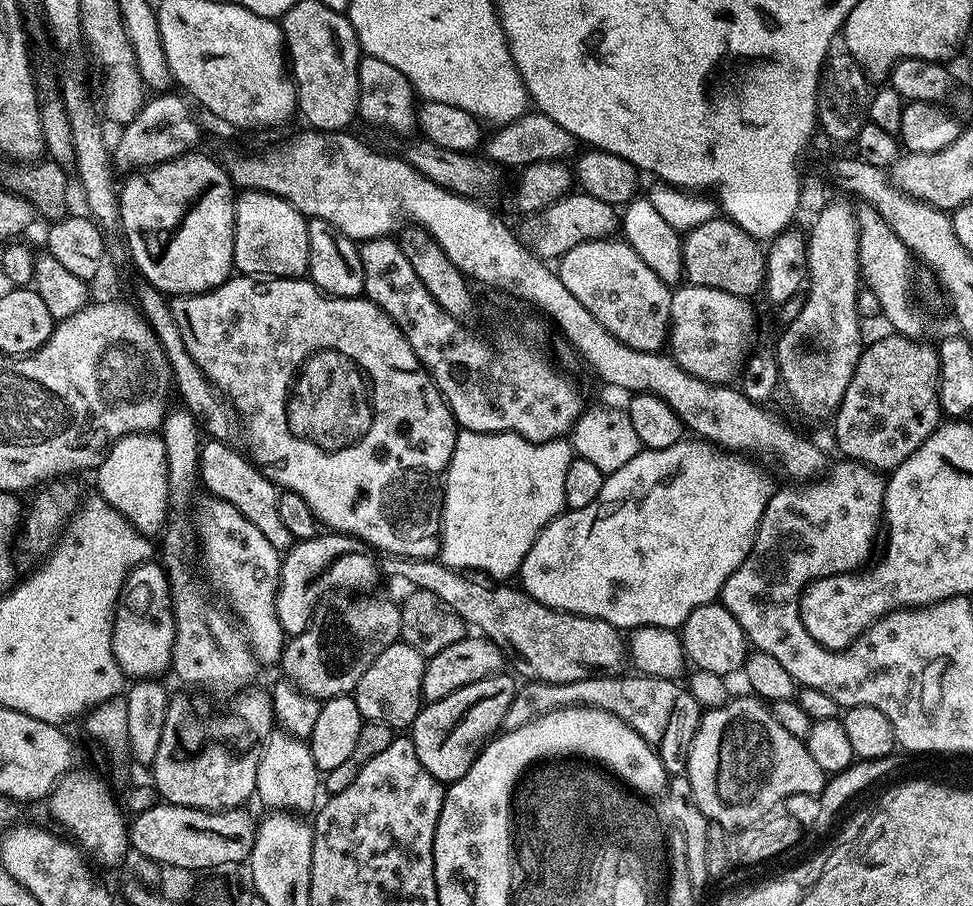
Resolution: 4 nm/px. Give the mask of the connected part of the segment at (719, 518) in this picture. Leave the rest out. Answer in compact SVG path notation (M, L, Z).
M682 438L674 446L644 448L624 466L605 475L602 491L598 498L594 498L594 502L590 502L590 506L561 512L538 534L518 573L523 591L547 608L557 608L559 612L573 612L579 616L602 618L621 630L646 626L679 629L696 607L709 604L719 597L726 578L730 578L730 574L734 574L734 570L738 570L738 566L742 566L742 562L750 554L752 543L756 540L756 527L760 525L762 514L774 491L771 478L752 460L755 459L733 450L725 450L703 438Z

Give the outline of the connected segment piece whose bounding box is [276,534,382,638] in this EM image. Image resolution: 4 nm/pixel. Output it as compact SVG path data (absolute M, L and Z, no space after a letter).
M318 534L309 540L293 543L280 565L280 590L276 595L278 620L282 622L285 637L305 632L310 613L329 594L337 590L375 589L372 587L382 580L382 568L371 555L375 556L363 540L343 534Z

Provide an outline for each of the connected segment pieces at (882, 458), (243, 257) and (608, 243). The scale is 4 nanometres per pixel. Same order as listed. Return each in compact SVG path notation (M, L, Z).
M887 334L865 347L858 358L858 366L854 370L854 378L850 378L850 386L846 386L846 394L840 407L834 413L836 420L836 444L840 447L840 456L857 460L877 470L897 468L935 428L942 423L940 411L940 358L935 347L923 344L923 339Z
M244 190L236 196L234 258L237 273L257 278L304 278L308 274L308 220L282 198Z
M623 238L582 242L559 257L559 264L558 275L562 286L566 286L566 290L570 290L570 294L574 294L574 298L578 298L578 302L582 302L582 306L586 306L586 310L590 310L590 314L602 322L610 335L639 352L659 353L663 344L665 347L672 323L673 289L664 284L662 278L658 278L658 274L646 266L646 262L642 262L638 254L634 254L632 247Z

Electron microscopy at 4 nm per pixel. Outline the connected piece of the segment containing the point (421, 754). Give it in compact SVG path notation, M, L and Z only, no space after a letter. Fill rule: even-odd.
M505 674L487 676L478 682L470 682L470 686L462 686L454 690L454 694L446 694L446 698L425 703L410 726L410 739L414 742L414 750L418 754L418 762L430 770L435 780L447 786L453 784L476 761L481 748L501 731L506 710L510 710L510 702L514 702L514 694L518 687Z

